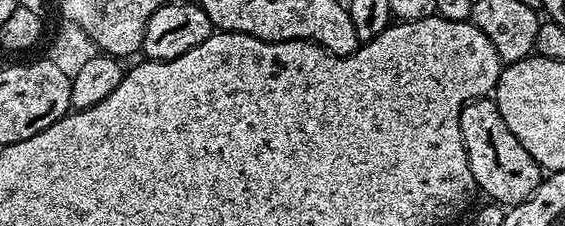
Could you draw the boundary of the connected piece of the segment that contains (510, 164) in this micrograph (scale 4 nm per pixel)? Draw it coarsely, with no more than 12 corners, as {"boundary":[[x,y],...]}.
{"boundary":[[492,99],[461,111],[473,180],[501,206],[523,204],[543,169]]}

